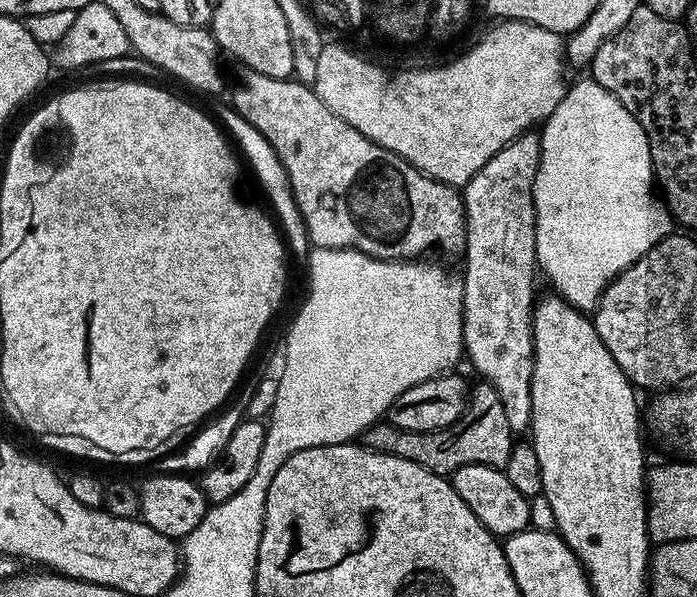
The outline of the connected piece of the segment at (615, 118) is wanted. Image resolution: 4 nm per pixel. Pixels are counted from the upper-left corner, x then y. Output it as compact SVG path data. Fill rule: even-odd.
M585 78L585 80L578 81L573 88L571 85L565 91L562 102L558 102L555 110L548 115L547 120L543 121L543 128L544 132L539 133L540 165L532 191L532 197L536 203L536 258L538 268L543 279L545 276L552 283L551 291L553 293L558 294L561 300L565 300L568 304L580 309L581 312L588 314L599 304L601 294L608 289L608 283L627 270L631 264L638 262L638 258L642 258L642 254L650 251L664 236L669 235L673 231L674 221L671 212L668 211L663 199L654 187L650 146L642 126L638 126L634 114L630 114L630 110L626 110L626 106L622 106L622 102L618 102L618 98L614 98L614 94L610 94L605 88L598 86L595 80Z

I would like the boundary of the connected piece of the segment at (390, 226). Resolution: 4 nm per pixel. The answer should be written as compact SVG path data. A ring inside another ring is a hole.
M255 74L249 75L249 77L249 80L241 88L233 90L232 99L230 99L231 108L238 115L241 115L246 122L250 122L254 129L260 131L266 140L270 142L270 146L277 152L277 156L288 175L293 197L300 208L301 218L304 219L305 230L308 231L308 239L315 247L355 248L357 252L365 252L367 256L373 256L379 260L415 260L423 257L427 253L424 251L431 244L437 244L444 252L463 253L464 234L466 231L464 201L461 193L453 185L444 184L441 180L425 176L423 172L419 172L413 164L406 162L398 154L378 146L378 142L366 138L366 134L358 134L358 130L354 130L354 126L350 126L350 122L342 122L342 118L338 118L338 114L334 114L334 110L330 110L330 106L326 106L326 102L322 102L322 98L318 98L318 94L309 85L301 84L295 78L279 80L278 78L257 76Z

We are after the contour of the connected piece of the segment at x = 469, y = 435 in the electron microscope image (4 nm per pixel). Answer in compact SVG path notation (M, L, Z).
M483 382L477 383L477 385L477 388L475 385L471 389L468 407L450 427L433 432L411 432L410 430L402 430L393 424L381 422L373 424L367 432L363 433L363 443L373 452L385 452L391 456L406 458L410 462L418 462L426 470L437 472L445 478L451 477L452 473L462 466L470 466L471 464L485 464L491 468L503 470L507 466L507 459L510 458L514 445L514 434L510 430L509 420L506 419L506 410L502 407L502 398L498 398L498 390L494 390L494 386Z

